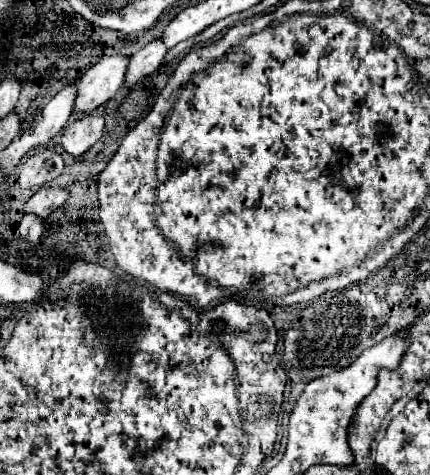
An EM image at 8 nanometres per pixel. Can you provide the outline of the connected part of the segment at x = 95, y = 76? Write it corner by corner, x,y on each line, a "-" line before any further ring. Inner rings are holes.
113,55
103,57
97,65
89,67
77,81
77,95
73,113
91,113
93,109
107,103
121,89
125,79
125,65
129,57

